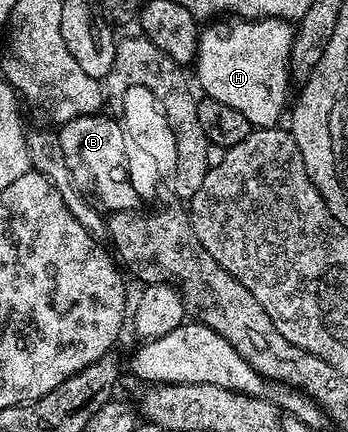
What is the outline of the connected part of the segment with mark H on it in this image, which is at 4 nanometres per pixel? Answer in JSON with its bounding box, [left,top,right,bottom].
[192,18,294,128]

